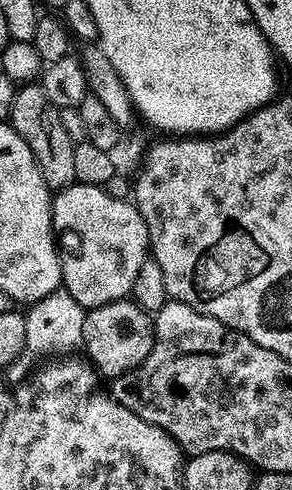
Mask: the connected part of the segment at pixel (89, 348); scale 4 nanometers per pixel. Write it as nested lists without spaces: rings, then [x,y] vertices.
[[[133,298],[118,299],[103,307],[92,307],[86,311],[83,325],[82,347],[99,376],[113,381],[117,375],[136,369],[148,357],[154,344],[154,321],[151,312],[140,309]]]

